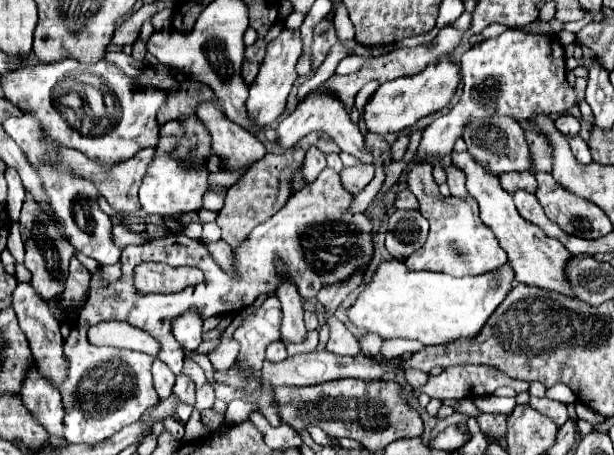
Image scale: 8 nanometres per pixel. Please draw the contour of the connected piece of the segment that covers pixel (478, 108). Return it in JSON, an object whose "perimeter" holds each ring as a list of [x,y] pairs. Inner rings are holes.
{"perimeter":[[[506,30],[494,40],[484,40],[472,46],[462,56],[464,94],[462,100],[446,114],[434,120],[422,134],[420,146],[414,154],[416,162],[448,156],[456,138],[462,134],[466,120],[474,116],[512,116],[516,120],[528,120],[538,112],[562,114],[576,102],[576,90],[566,82],[564,50],[556,36],[528,34],[522,30]]]}

